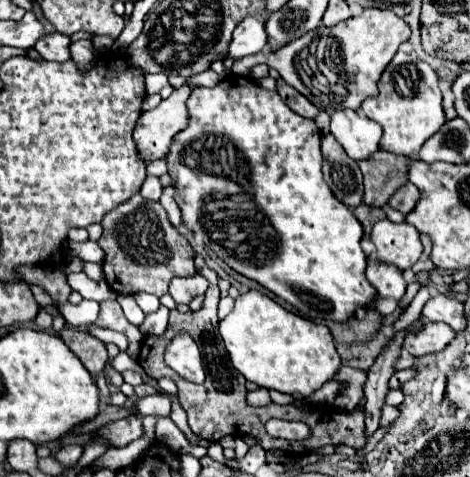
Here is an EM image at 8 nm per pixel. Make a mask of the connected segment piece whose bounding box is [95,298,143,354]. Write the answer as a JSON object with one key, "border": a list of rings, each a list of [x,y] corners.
{"border":[[[109,298],[109,300],[101,302],[101,312],[99,312],[99,318],[95,320],[95,326],[109,328],[109,330],[115,330],[115,332],[123,332],[129,338],[129,350],[127,352],[131,352],[131,354],[139,352],[143,336],[141,336],[139,328],[133,326],[125,318],[125,314],[123,314],[123,310],[121,310],[121,306],[115,298]]]}

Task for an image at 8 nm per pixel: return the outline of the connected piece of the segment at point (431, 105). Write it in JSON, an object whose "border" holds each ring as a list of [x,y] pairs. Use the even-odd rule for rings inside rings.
{"border":[[[397,52],[381,76],[379,96],[365,100],[361,104],[361,110],[365,112],[367,118],[371,118],[383,126],[383,138],[379,142],[379,146],[383,150],[387,150],[391,154],[399,154],[399,156],[417,158],[425,140],[429,140],[445,124],[441,100],[443,100],[443,94],[439,90],[439,78],[437,78],[435,70],[425,62],[423,62],[423,66],[417,60],[413,62],[411,56],[405,52]],[[395,84],[407,84],[409,86],[407,96],[403,96],[399,92],[399,86],[395,86]]]}

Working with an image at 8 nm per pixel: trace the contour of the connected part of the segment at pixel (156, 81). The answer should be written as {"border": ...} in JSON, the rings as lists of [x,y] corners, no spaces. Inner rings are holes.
{"border":[[[160,72],[157,74],[146,74],[145,77],[145,88],[147,88],[147,94],[159,94],[159,90],[163,86],[169,84],[168,75],[165,72]]]}

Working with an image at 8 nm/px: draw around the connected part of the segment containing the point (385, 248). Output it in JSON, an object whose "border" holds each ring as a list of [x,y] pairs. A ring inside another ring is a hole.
{"border":[[[387,218],[379,220],[373,226],[371,240],[377,246],[375,258],[379,262],[395,264],[399,270],[411,268],[423,254],[419,232],[415,230],[415,226],[409,226],[407,222],[395,224]]]}

